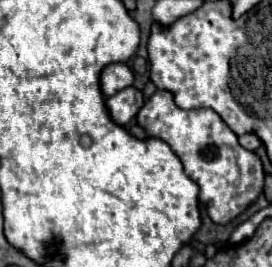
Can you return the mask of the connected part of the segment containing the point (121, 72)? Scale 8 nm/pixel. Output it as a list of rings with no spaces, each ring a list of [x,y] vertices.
[[[109,64],[101,72],[101,90],[105,96],[113,96],[115,92],[133,86],[133,72],[127,64]]]

